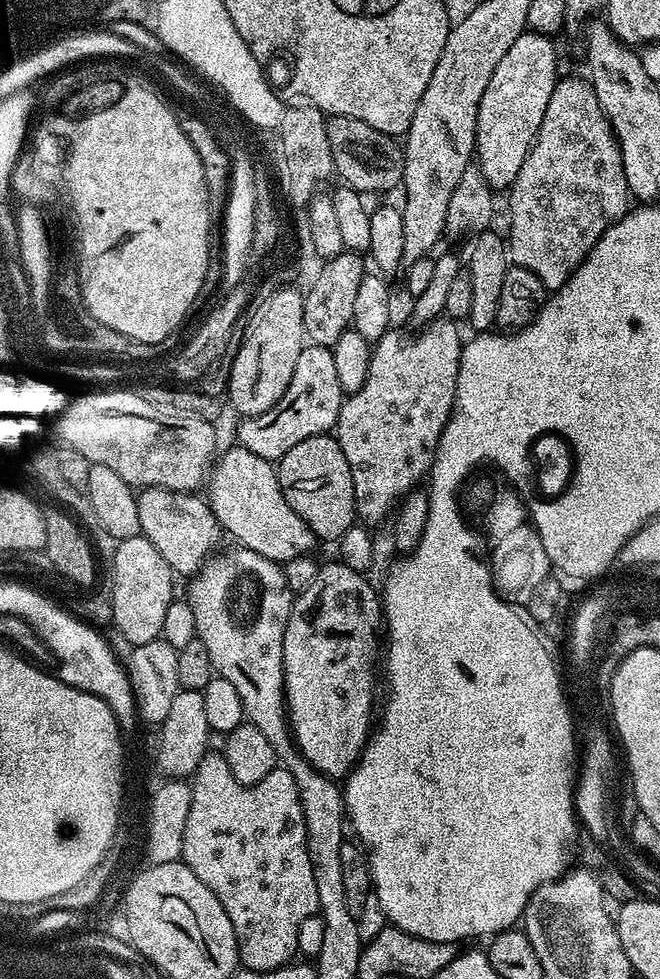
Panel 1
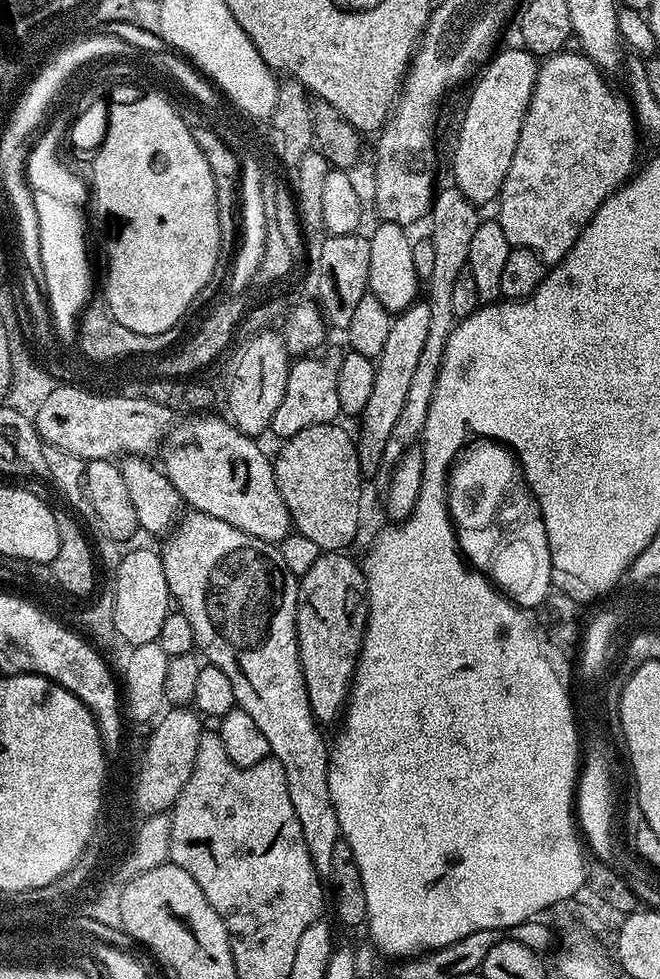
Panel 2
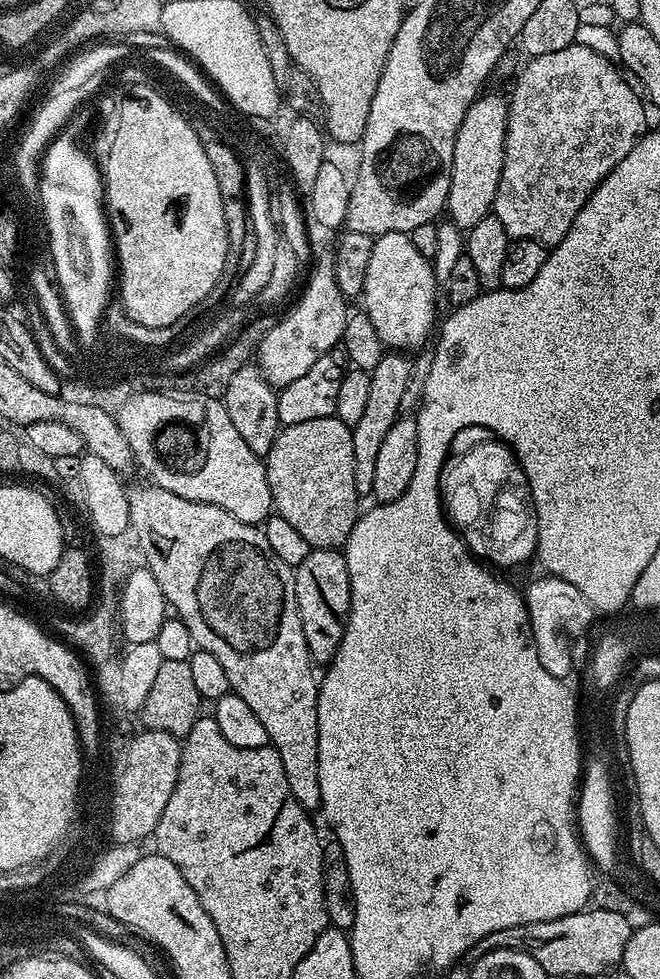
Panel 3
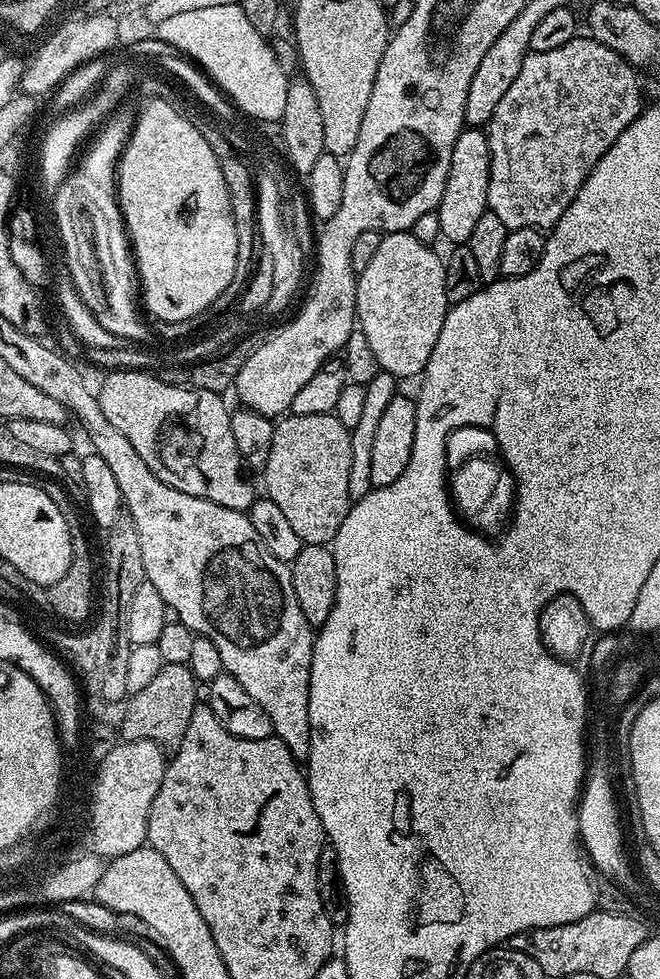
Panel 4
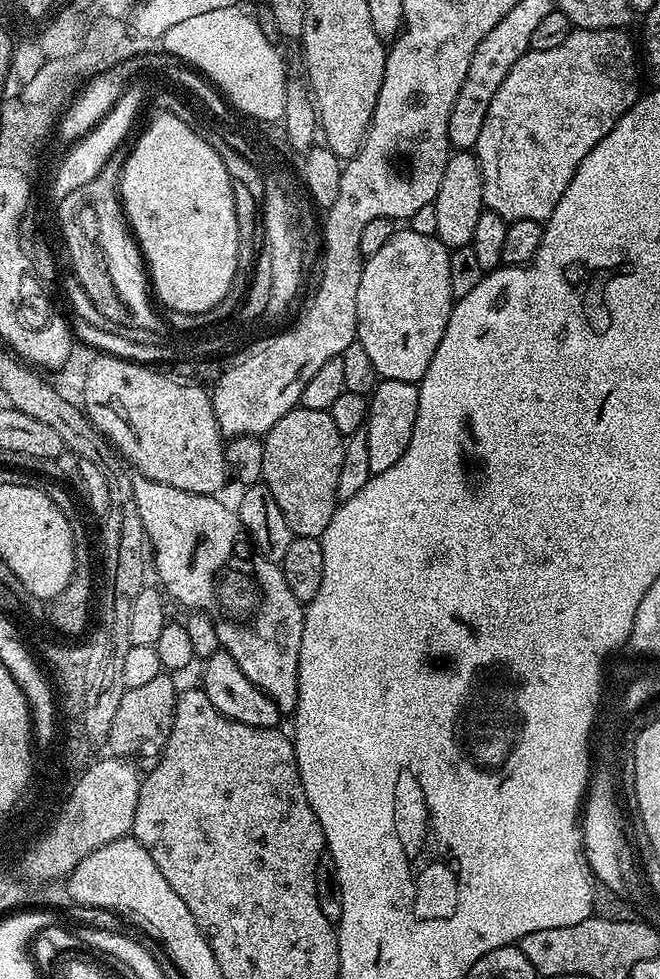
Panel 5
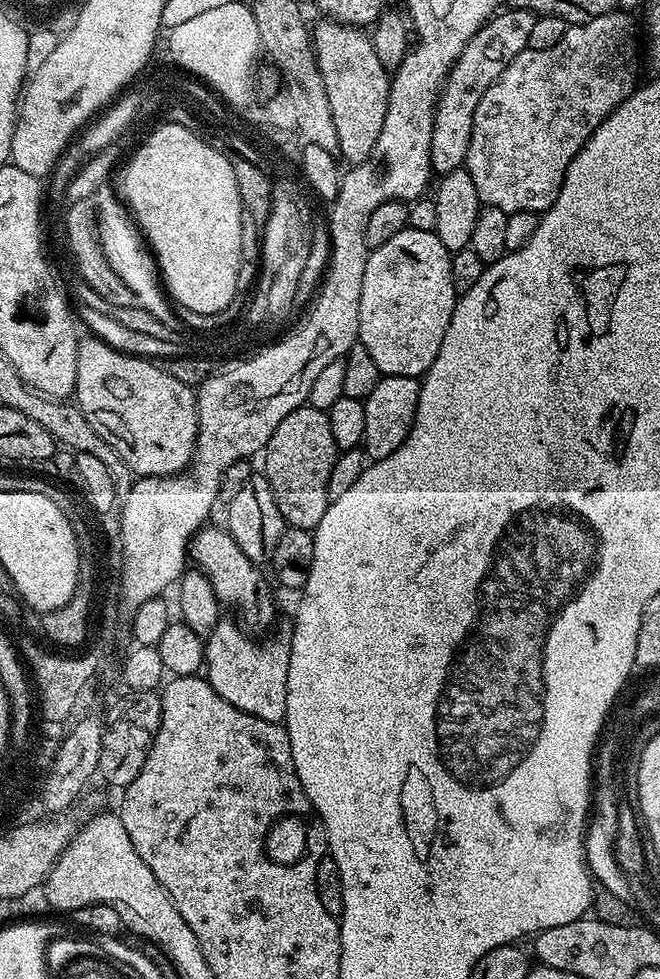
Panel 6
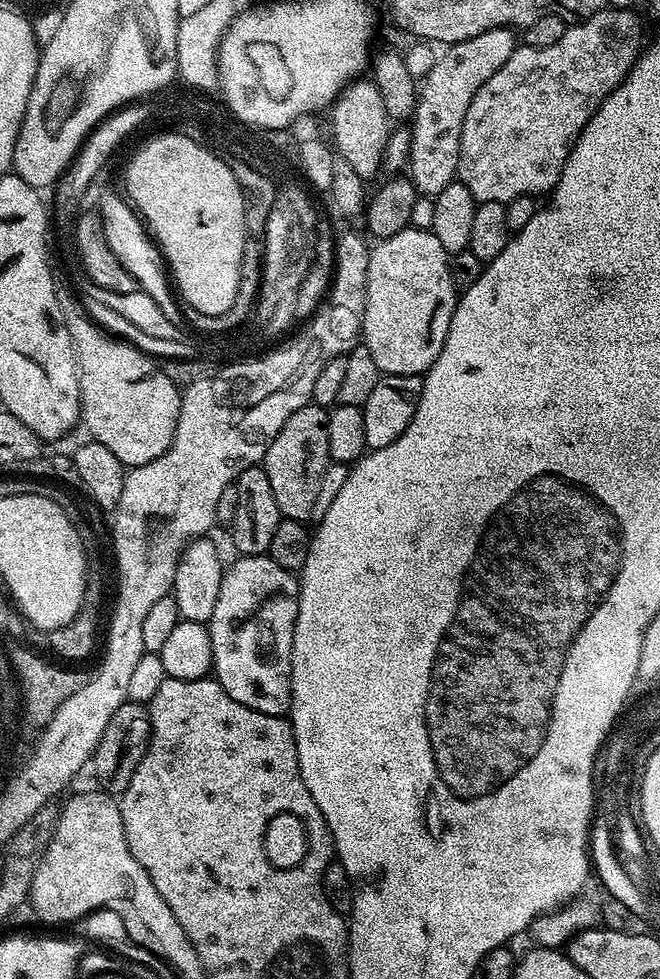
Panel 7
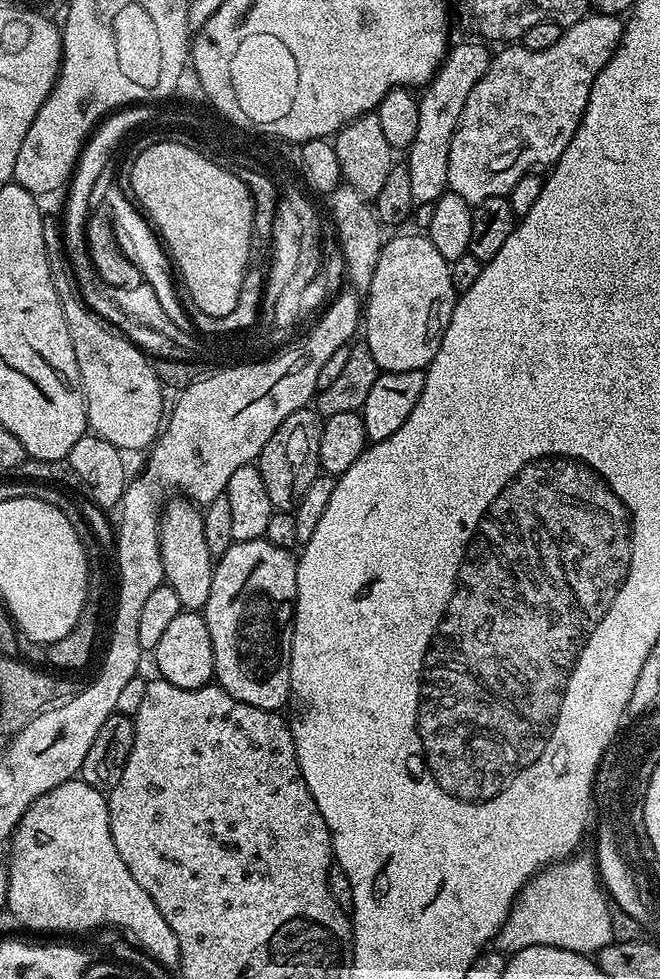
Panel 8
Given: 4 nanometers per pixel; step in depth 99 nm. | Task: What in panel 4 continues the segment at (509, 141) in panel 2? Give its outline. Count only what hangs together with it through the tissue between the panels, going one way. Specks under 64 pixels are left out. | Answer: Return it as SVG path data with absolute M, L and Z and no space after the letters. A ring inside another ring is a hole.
M465 127L464 131L458 134L458 142L454 142L454 150L450 154L450 174L446 178L446 190L442 190L442 202L439 208L436 209L438 214L438 222L442 222L442 230L440 231L441 237L446 241L449 240L449 245L452 246L464 246L467 245L470 234L474 234L474 225L477 224L478 218L482 218L482 214L488 211L488 183L490 182L490 146L488 145L488 133L487 131L479 128Z

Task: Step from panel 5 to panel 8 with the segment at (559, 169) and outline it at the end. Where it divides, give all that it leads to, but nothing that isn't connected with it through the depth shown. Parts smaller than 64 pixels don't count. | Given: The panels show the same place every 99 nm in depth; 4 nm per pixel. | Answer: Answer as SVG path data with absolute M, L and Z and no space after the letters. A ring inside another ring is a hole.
M589 14L564 29L562 38L558 38L550 50L530 50L520 42L501 47L504 49L493 55L492 64L486 74L482 74L478 86L470 90L462 118L458 118L458 126L450 142L448 191L466 198L468 204L475 206L486 198L507 196L514 182L536 170L539 164L555 164L578 130L594 78L598 78L606 62L610 62L615 54L624 26L625 21L621 17Z

